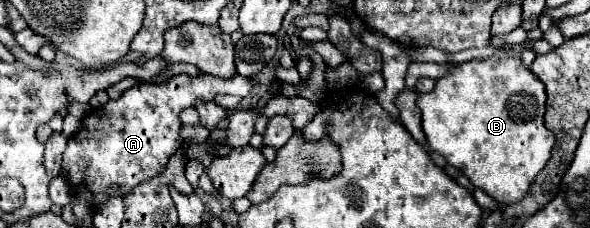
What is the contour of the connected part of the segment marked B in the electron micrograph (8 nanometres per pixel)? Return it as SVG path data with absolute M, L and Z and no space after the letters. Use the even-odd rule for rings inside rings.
M497 49L487 59L473 59L465 63L455 63L441 79L437 79L431 93L419 93L417 107L423 115L423 131L427 137L427 147L441 153L449 165L457 167L471 183L483 189L489 197L501 205L511 205L521 201L535 175L545 167L551 157L555 139L553 133L543 123L545 113L545 87L543 83L523 67L521 55L505 49Z

